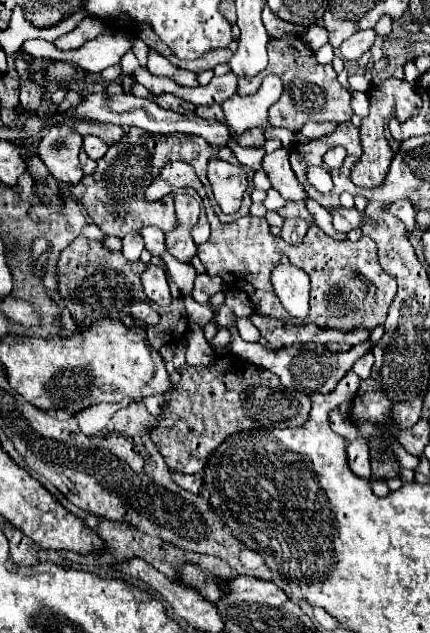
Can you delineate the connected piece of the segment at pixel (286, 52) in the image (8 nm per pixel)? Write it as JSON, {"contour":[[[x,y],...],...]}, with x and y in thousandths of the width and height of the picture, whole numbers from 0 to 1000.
{"contour":[[[660,57],[647,63],[628,63],[623,88],[628,88],[628,98],[614,114],[605,114],[595,123],[553,126],[553,148],[558,152],[591,148],[605,139],[614,117],[642,117],[660,133],[660,145],[623,174],[623,193],[633,199],[651,199],[651,202],[693,209],[721,190],[730,190],[730,193],[758,193],[758,190],[805,193],[819,186],[814,145],[805,139],[795,139],[795,133],[781,126],[781,114],[767,101],[749,104],[735,98],[730,82],[716,79],[716,73],[707,73],[702,60]]]}

